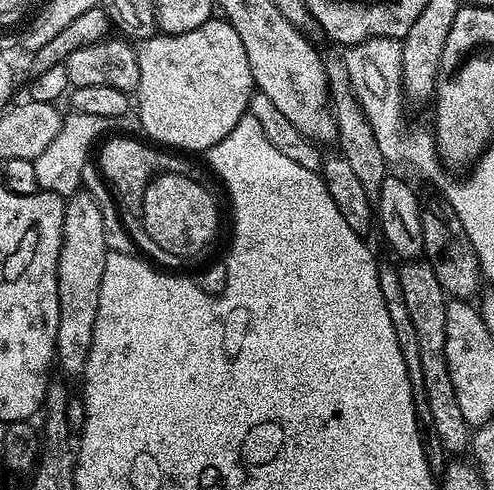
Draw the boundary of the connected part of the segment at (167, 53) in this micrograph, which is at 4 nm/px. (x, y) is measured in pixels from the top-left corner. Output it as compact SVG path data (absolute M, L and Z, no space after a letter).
M212 17L188 33L155 33L141 40L136 50L140 63L136 111L138 107L140 125L155 144L184 153L206 153L247 114L254 78L244 45L225 18Z

